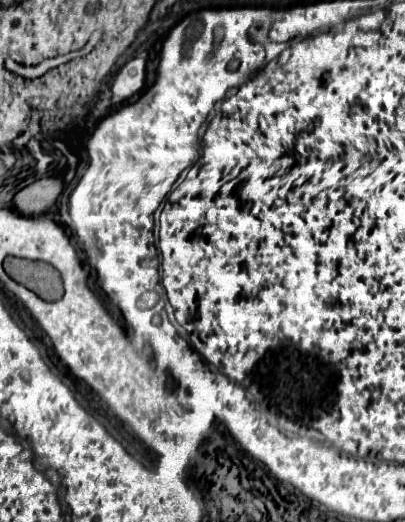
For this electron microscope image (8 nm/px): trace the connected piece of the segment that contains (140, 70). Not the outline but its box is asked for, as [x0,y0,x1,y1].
[112,57,146,99]

